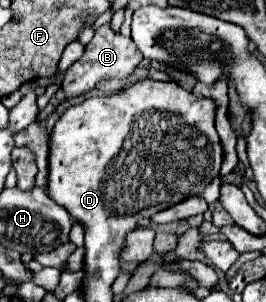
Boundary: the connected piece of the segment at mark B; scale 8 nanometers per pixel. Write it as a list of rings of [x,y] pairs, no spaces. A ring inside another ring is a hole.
[[[103,24],[103,26],[99,26],[99,28],[95,30],[93,40],[85,46],[83,56],[67,68],[67,74],[65,74],[65,80],[63,80],[61,90],[63,90],[63,94],[65,94],[67,98],[83,96],[83,94],[95,90],[97,84],[103,82],[103,80],[129,78],[129,76],[135,72],[135,68],[139,66],[141,60],[143,60],[143,56],[137,52],[135,44],[133,44],[129,38],[113,32],[111,24]]]

